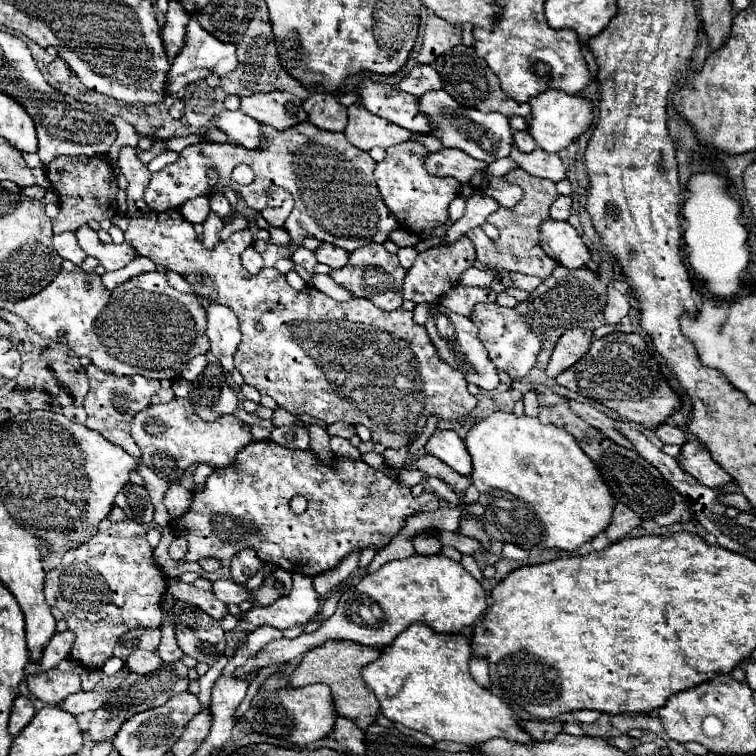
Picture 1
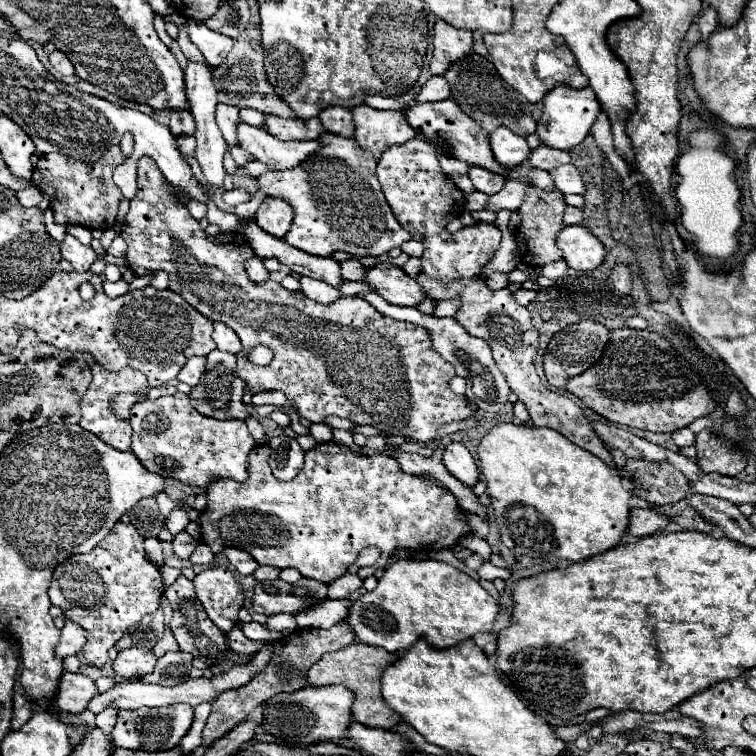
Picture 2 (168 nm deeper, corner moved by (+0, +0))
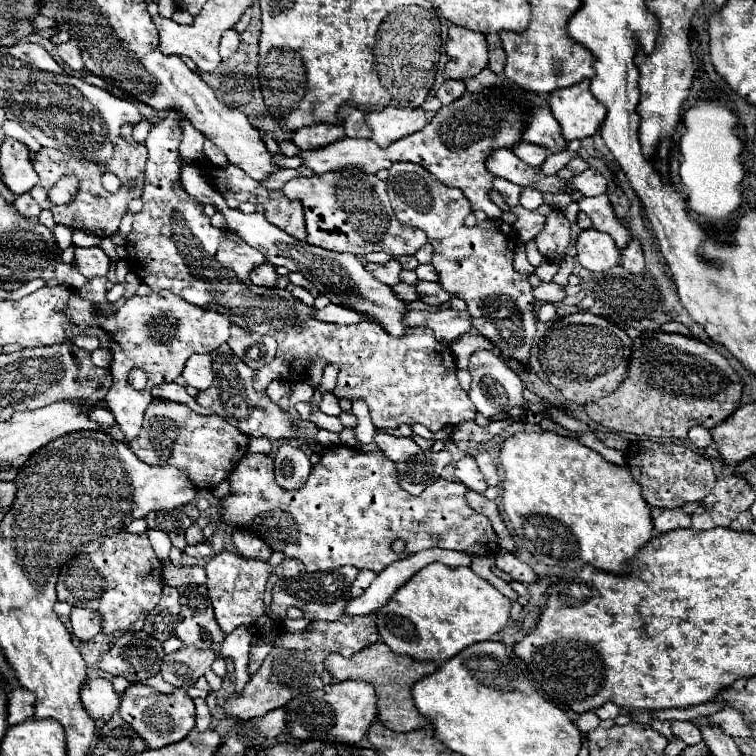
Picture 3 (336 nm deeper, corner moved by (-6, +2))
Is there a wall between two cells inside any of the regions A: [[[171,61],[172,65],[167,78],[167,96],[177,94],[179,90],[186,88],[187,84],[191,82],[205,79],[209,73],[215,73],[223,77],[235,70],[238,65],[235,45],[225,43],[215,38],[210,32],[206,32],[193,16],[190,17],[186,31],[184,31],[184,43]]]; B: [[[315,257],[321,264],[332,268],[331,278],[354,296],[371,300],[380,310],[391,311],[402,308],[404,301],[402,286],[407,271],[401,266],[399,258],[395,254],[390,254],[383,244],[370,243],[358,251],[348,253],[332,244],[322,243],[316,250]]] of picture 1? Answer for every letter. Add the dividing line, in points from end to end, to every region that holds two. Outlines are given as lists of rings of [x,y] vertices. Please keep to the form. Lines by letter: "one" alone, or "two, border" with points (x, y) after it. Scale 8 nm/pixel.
A: one
B: two, border (350, 253), (346, 264), (340, 268), (332, 269)

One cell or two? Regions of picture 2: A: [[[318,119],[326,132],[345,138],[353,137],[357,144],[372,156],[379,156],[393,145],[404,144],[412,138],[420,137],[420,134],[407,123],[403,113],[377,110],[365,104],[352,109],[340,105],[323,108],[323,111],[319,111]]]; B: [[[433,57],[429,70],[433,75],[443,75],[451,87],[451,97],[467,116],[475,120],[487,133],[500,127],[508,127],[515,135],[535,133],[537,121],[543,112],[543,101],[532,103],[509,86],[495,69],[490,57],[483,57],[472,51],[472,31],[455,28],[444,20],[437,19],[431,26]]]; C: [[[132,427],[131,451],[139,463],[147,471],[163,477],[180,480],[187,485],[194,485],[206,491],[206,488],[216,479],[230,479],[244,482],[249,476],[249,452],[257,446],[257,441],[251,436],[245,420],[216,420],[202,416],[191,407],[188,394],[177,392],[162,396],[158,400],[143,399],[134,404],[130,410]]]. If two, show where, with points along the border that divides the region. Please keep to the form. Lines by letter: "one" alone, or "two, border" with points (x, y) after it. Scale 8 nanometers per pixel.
A: two, border (352, 109), (351, 116), (354, 126), (352, 136)
B: two, border (472, 51), (455, 59), (441, 74)
C: one

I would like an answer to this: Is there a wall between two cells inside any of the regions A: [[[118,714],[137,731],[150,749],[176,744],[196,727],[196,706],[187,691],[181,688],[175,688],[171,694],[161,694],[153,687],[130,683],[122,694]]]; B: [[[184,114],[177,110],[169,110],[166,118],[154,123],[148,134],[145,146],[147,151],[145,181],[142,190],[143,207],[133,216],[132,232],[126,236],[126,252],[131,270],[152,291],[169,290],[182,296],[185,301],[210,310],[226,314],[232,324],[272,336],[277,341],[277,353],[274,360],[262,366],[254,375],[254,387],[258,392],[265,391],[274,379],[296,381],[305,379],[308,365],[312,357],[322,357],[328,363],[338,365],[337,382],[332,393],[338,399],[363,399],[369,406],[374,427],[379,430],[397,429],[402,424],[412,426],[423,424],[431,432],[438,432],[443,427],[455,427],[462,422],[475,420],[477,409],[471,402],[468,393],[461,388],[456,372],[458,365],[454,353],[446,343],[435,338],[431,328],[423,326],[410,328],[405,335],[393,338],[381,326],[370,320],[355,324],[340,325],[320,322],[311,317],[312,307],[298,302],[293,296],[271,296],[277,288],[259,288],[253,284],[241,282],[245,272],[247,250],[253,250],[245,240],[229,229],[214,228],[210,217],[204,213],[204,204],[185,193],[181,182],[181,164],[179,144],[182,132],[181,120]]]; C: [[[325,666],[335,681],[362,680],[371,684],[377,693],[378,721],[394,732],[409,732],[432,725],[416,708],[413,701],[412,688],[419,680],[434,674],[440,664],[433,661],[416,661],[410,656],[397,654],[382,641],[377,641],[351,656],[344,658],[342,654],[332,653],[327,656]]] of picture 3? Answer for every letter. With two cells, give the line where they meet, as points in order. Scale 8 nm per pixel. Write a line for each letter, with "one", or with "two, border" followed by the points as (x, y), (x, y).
A: one
B: one
C: one

